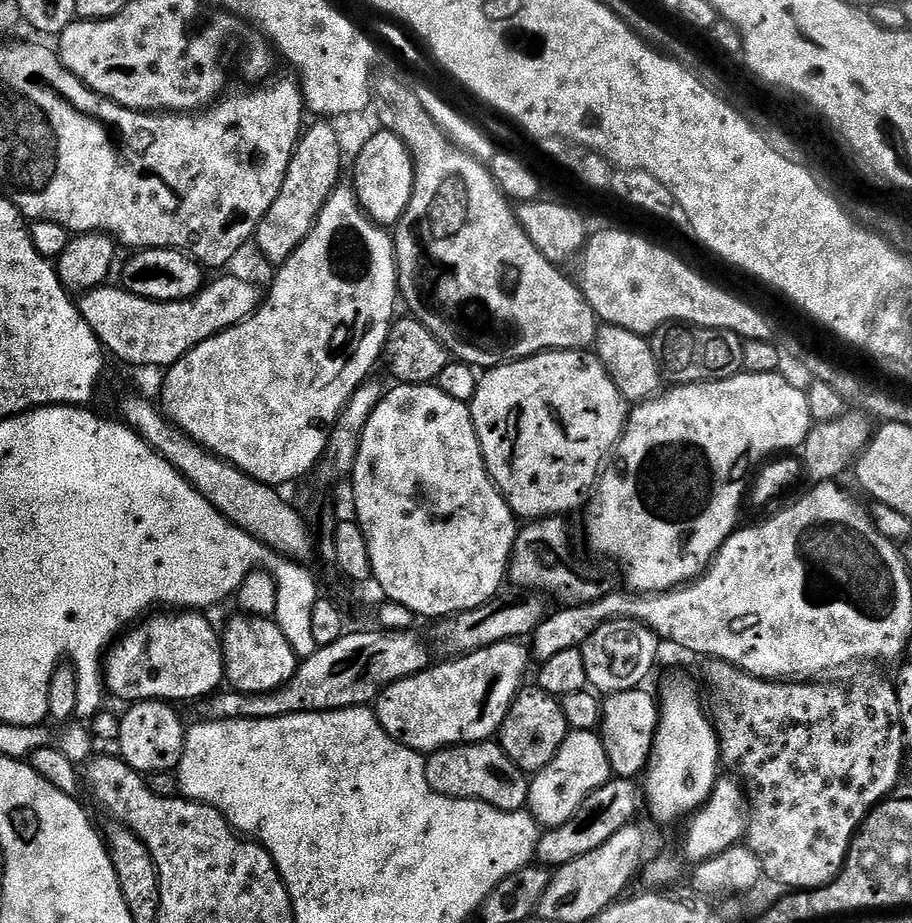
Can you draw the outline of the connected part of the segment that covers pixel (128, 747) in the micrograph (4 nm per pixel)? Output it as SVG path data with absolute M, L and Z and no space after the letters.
M141 700L133 703L128 713L120 716L118 755L141 774L172 772L179 769L186 724L180 721L171 703L163 700Z

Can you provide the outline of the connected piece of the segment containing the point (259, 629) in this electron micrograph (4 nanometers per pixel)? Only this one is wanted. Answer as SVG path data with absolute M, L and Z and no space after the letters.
M236 614L228 624L228 629L222 632L222 647L224 650L224 674L227 683L237 692L270 692L282 687L296 672L298 657L290 646L286 634L282 634L275 619L264 619L261 616Z

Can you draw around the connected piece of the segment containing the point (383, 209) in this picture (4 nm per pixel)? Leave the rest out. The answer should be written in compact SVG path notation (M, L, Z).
M376 130L376 133L365 142L356 156L356 165L352 168L351 187L356 189L358 202L364 213L373 222L381 226L396 226L404 217L404 211L410 206L414 173L412 155L398 134Z

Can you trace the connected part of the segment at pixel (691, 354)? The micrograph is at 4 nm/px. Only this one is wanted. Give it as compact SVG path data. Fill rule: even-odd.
M669 322L656 329L651 337L663 375L673 385L697 384L703 380L725 380L737 376L744 367L743 346L745 341L730 330L697 328L683 322Z

